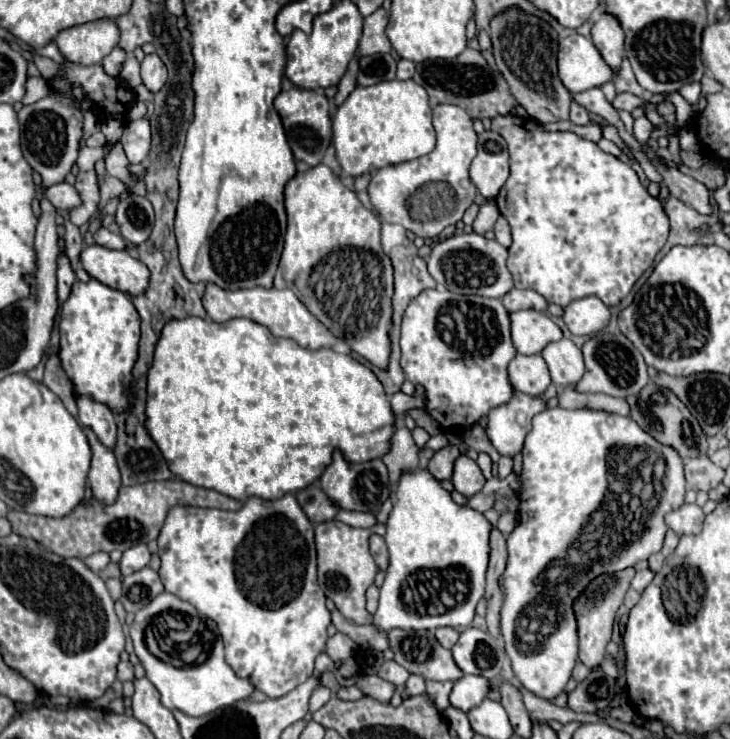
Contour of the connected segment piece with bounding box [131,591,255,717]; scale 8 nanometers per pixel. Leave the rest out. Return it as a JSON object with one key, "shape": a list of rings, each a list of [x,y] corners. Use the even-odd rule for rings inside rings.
{"shape":[[[163,591],[147,607],[135,613],[135,621],[131,623],[131,639],[137,657],[145,667],[147,679],[157,687],[157,691],[161,693],[161,703],[171,711],[179,709],[185,715],[203,717],[221,707],[229,707],[237,701],[249,699],[255,691],[255,685],[249,679],[237,677],[237,673],[227,665],[223,655],[223,639],[215,623],[201,615],[191,603],[175,597],[173,593]],[[147,627],[155,631],[159,649],[173,657],[177,663],[165,663],[151,655],[145,645]]]}

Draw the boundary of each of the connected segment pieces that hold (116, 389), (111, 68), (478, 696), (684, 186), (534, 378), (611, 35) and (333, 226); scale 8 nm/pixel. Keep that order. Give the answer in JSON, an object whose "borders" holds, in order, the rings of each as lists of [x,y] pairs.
{"borders":[[[[91,279],[89,283],[77,281],[71,289],[69,299],[61,305],[61,363],[65,373],[75,385],[75,393],[83,391],[83,395],[95,395],[101,403],[111,403],[113,411],[123,411],[127,407],[127,399],[131,399],[131,391],[127,391],[127,383],[131,383],[131,367],[135,363],[137,355],[137,343],[139,343],[139,313],[135,311],[129,295],[111,289],[103,285],[97,279]]],[[[115,47],[115,49],[103,59],[103,67],[105,67],[105,71],[107,71],[111,77],[119,77],[119,71],[121,71],[121,65],[123,65],[125,59],[127,59],[127,53],[125,53],[121,47]]],[[[463,675],[451,691],[451,705],[469,711],[471,707],[477,707],[491,691],[491,681],[481,675]]],[[[643,143],[643,145],[641,145],[641,151],[649,157],[649,161],[651,161],[651,163],[655,165],[655,169],[661,173],[661,177],[663,177],[663,181],[667,183],[667,187],[669,187],[669,191],[671,191],[673,197],[685,201],[687,205],[691,205],[693,209],[697,209],[697,211],[703,213],[703,215],[707,215],[707,213],[713,211],[711,201],[709,201],[709,195],[711,195],[711,193],[709,193],[709,189],[707,189],[703,183],[699,183],[697,179],[693,179],[693,177],[689,177],[689,175],[683,175],[679,169],[667,167],[665,161],[657,155],[657,149],[653,149],[651,145]]],[[[517,355],[509,363],[507,373],[513,389],[525,395],[539,395],[551,385],[551,375],[541,355]]],[[[601,11],[599,19],[593,25],[591,35],[605,65],[611,67],[613,75],[617,75],[623,59],[623,29],[619,27],[619,21],[613,15]]],[[[323,163],[309,167],[305,173],[297,173],[285,185],[285,211],[287,211],[287,233],[279,269],[275,275],[275,287],[279,289],[287,287],[295,291],[299,301],[317,317],[317,321],[321,321],[335,337],[345,339],[353,353],[361,355],[379,369],[387,369],[391,357],[389,333],[393,327],[391,321],[393,265],[379,241],[381,233],[379,217],[373,211],[369,211],[359,201],[357,193],[347,189],[341,183],[341,179]]]]}

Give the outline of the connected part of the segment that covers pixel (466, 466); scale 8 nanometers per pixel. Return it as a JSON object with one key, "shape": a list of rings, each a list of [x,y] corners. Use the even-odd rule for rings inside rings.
{"shape":[[[459,455],[459,459],[455,461],[455,467],[453,467],[451,481],[453,481],[455,489],[461,495],[471,497],[471,495],[475,495],[483,487],[485,477],[481,475],[481,469],[477,467],[477,463],[471,457]]]}

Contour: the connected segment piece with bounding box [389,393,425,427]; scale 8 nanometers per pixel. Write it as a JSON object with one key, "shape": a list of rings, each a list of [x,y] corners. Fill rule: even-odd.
{"shape":[[[395,393],[389,397],[393,415],[397,415],[397,427],[403,425],[403,415],[411,409],[423,409],[425,407],[425,395],[405,395],[405,393]]]}

